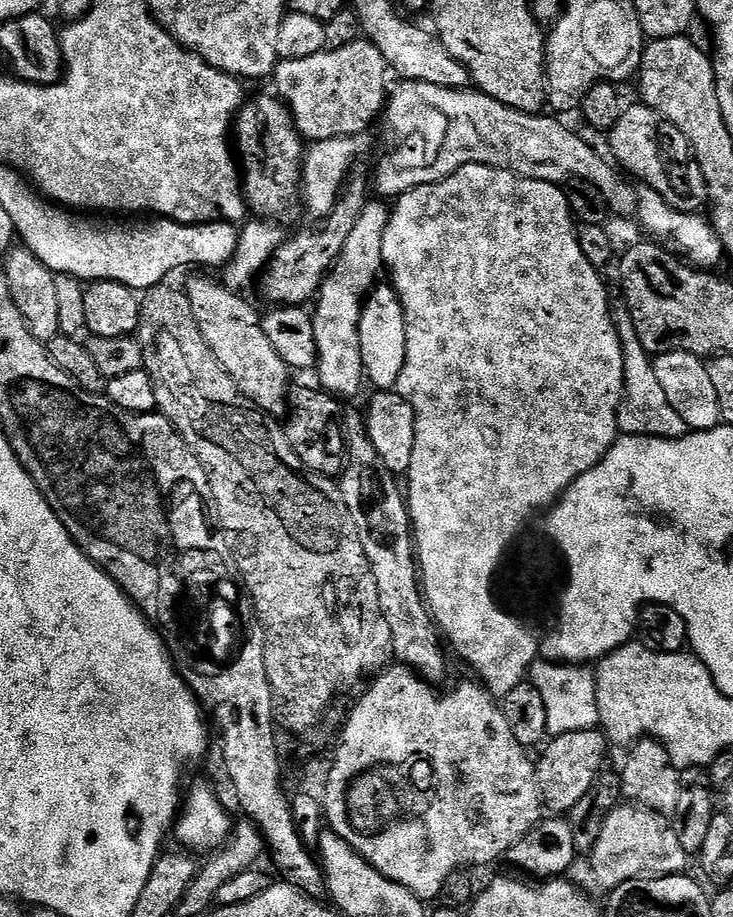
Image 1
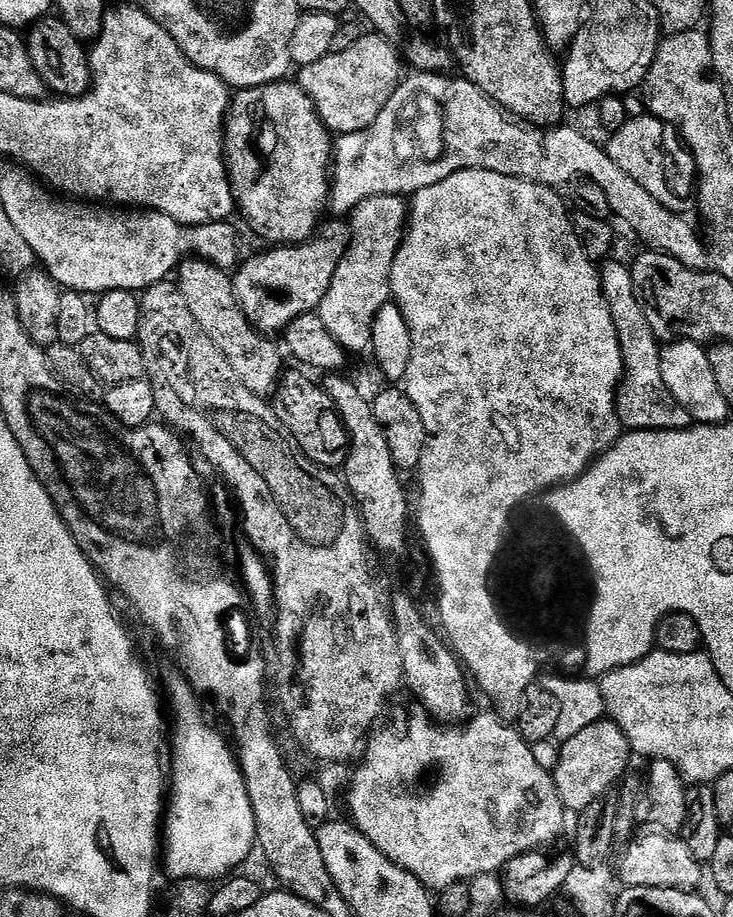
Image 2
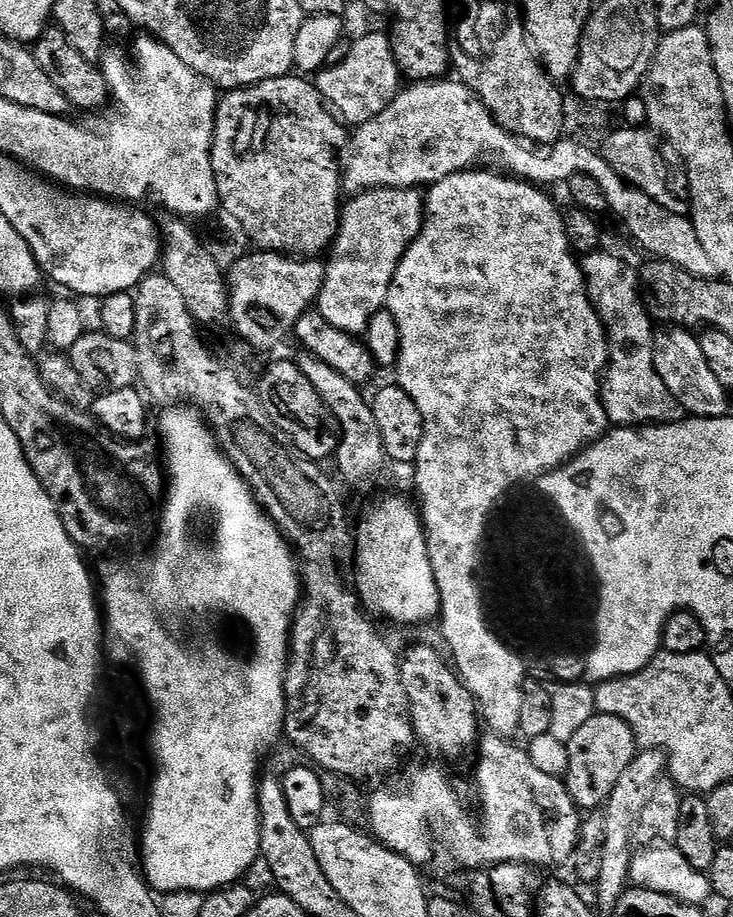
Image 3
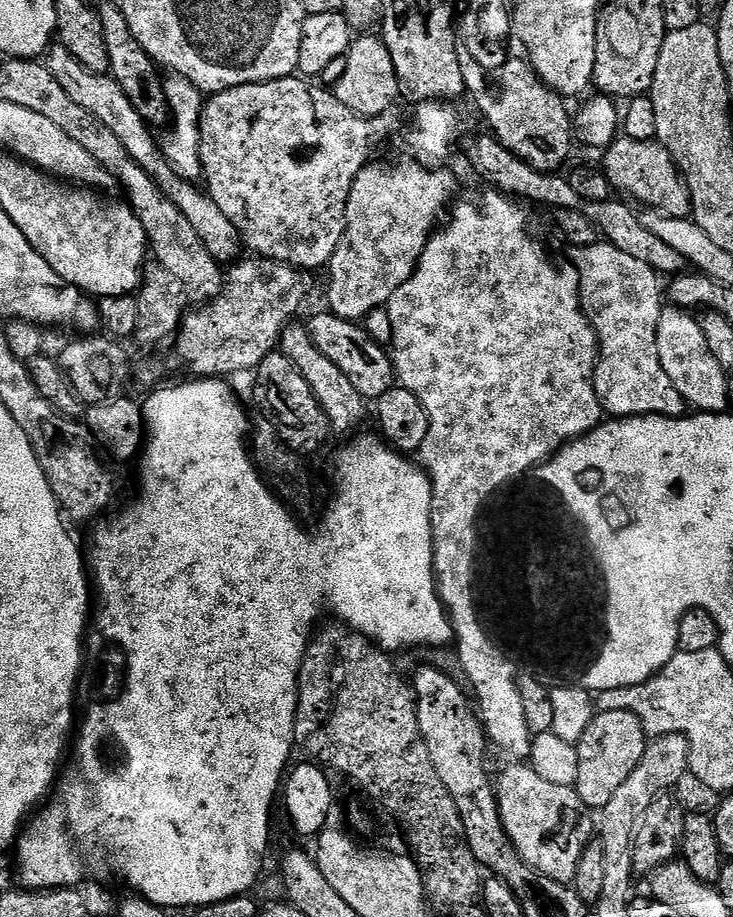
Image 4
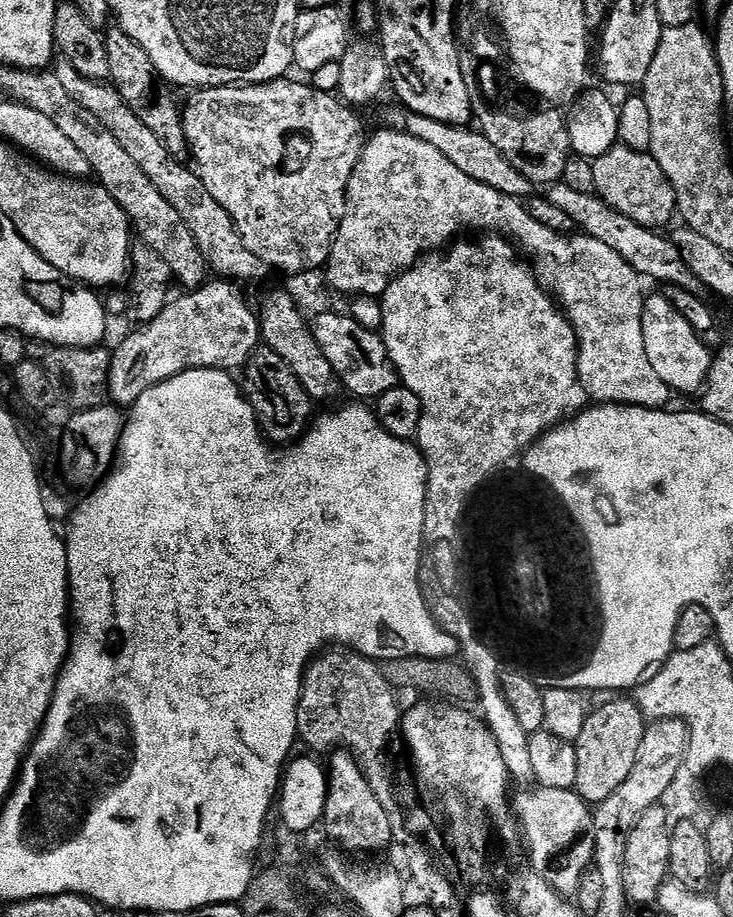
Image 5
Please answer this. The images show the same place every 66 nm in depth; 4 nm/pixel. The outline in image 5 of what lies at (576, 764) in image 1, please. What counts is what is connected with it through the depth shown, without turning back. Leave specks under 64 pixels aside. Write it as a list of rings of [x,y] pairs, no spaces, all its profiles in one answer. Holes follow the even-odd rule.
[[[624,698],[609,699],[612,701],[602,705],[597,712],[596,709],[589,711],[586,726],[582,726],[582,734],[574,742],[577,754],[577,782],[574,791],[589,806],[597,806],[604,800],[609,800],[614,794],[614,790],[618,790],[618,786],[622,786],[622,782],[626,782],[626,778],[630,778],[630,770],[634,770],[638,758],[638,746],[642,746],[646,727],[642,710],[637,706],[635,699],[620,699]]]

